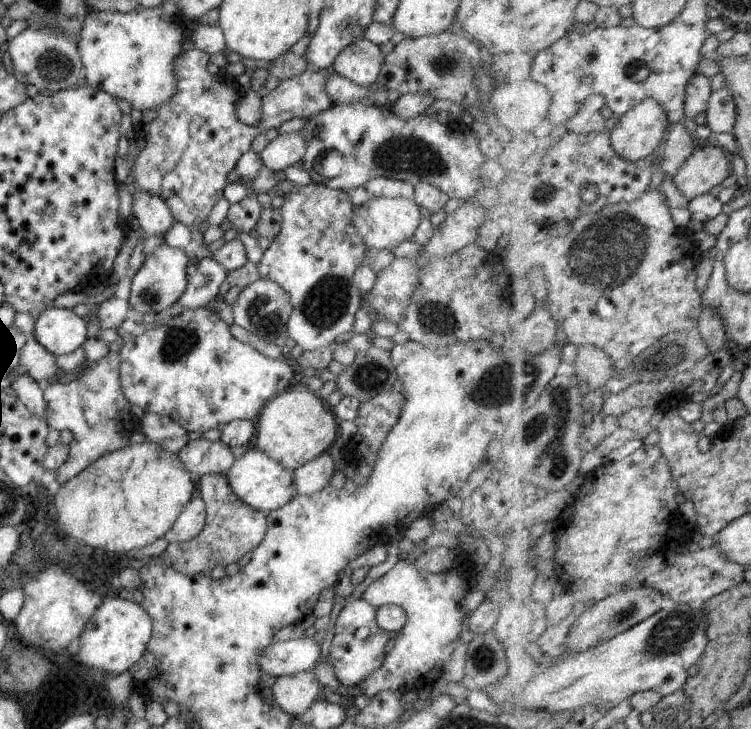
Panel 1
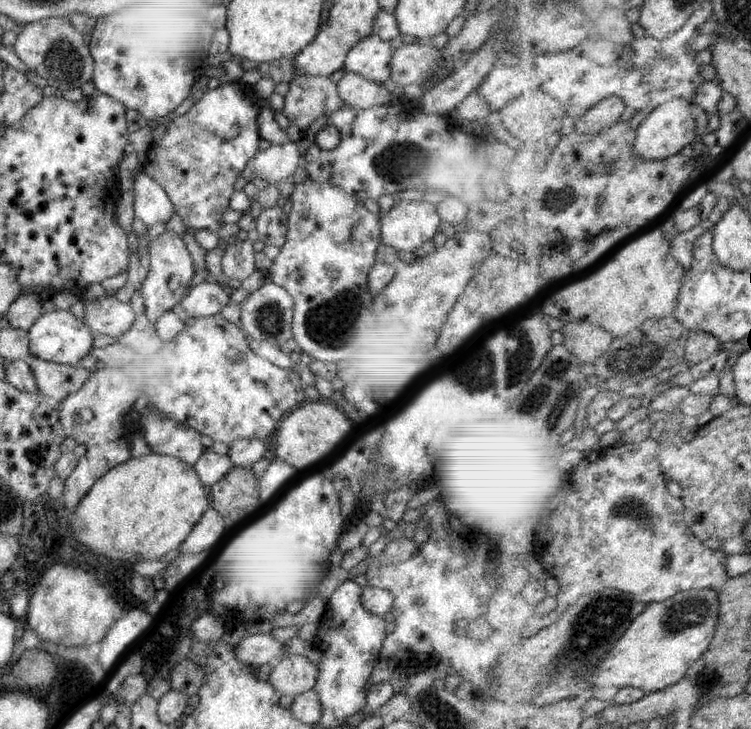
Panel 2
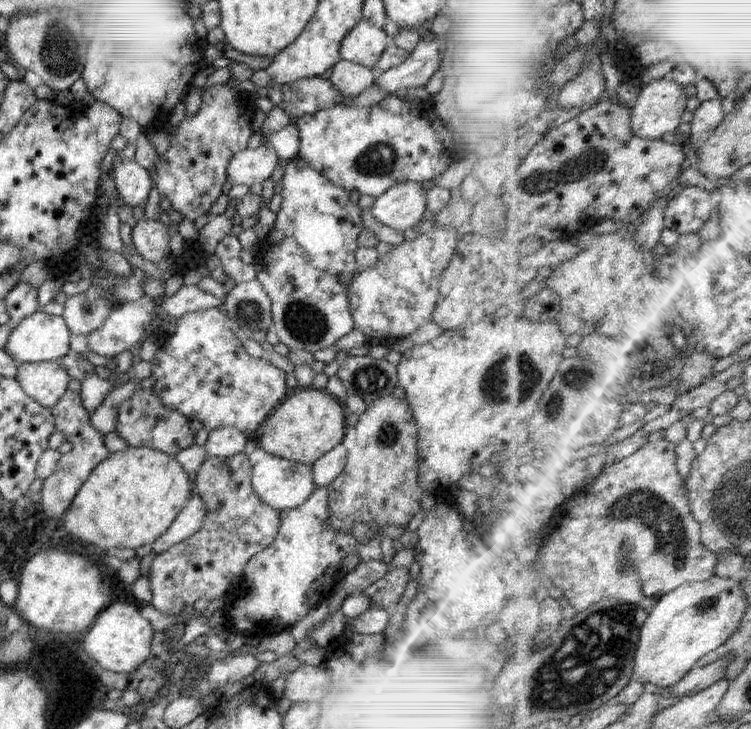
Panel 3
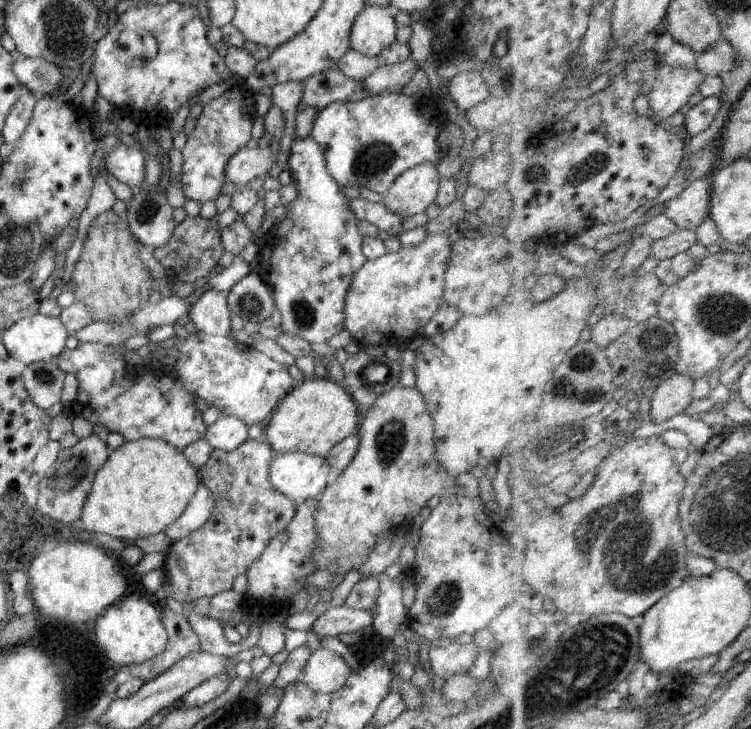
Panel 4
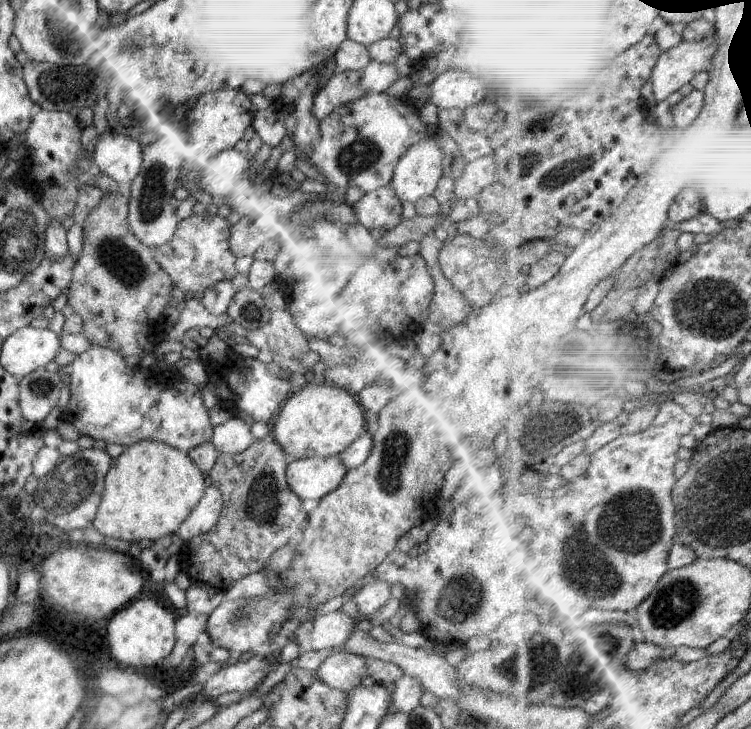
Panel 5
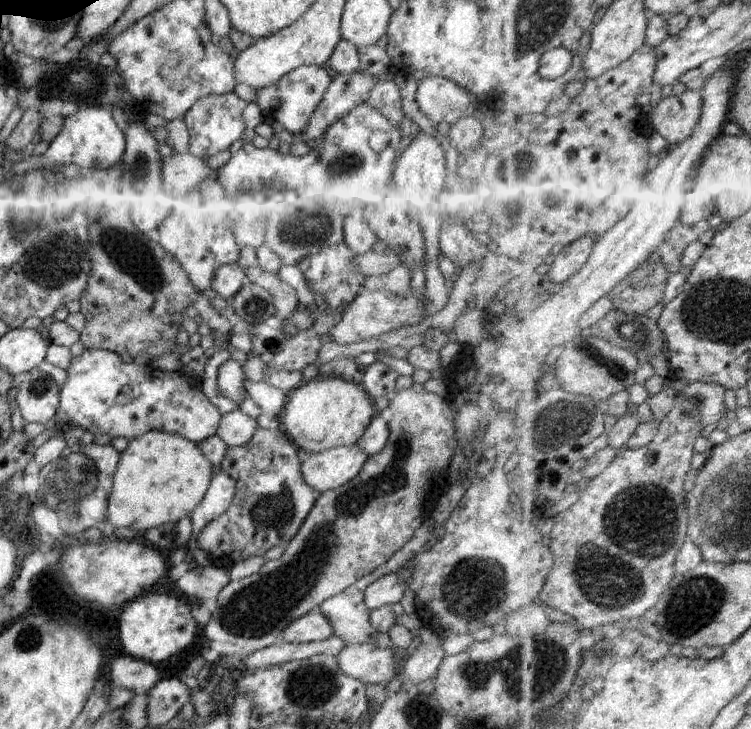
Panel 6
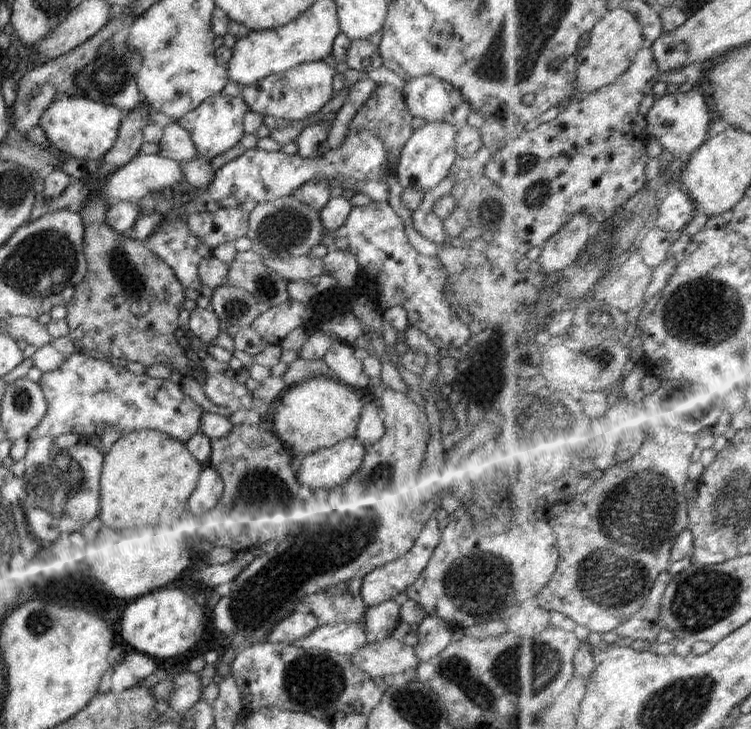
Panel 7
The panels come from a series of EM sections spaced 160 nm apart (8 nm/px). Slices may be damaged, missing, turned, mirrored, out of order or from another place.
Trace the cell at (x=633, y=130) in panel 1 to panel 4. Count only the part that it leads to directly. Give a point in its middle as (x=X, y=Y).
(x=673, y=87)

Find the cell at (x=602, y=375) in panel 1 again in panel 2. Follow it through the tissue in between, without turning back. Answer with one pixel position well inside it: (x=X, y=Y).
(x=587, y=341)

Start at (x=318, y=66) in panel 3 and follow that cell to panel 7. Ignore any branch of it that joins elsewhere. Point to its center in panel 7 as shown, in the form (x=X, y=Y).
(x=308, y=38)

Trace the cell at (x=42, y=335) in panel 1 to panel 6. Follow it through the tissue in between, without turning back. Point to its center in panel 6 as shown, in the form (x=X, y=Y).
(x=19, y=350)

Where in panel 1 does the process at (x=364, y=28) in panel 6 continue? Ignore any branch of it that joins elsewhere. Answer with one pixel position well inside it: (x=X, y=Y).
(x=360, y=63)

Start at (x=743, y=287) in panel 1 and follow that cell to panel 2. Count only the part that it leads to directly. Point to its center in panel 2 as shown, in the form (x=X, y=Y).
(x=737, y=239)

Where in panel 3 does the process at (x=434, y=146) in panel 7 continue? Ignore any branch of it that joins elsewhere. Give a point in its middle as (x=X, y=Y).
(x=401, y=206)

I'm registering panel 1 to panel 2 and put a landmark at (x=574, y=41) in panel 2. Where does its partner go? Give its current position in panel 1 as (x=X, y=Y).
(x=564, y=30)

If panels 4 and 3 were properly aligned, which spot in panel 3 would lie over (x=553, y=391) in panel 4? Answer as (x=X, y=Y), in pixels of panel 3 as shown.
(x=548, y=397)

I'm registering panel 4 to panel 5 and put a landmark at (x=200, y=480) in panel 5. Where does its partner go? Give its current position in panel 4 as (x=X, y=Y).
(x=196, y=475)

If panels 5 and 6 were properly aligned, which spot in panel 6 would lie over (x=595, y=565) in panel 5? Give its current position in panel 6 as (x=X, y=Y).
(x=608, y=570)

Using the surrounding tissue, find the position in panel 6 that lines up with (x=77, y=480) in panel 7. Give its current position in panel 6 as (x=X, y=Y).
(x=94, y=478)

